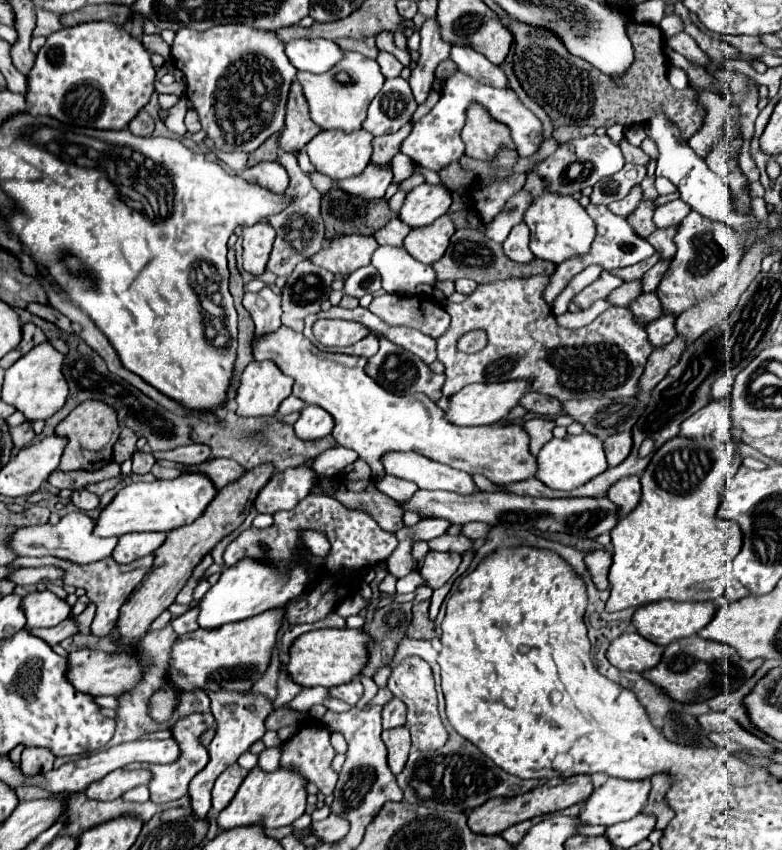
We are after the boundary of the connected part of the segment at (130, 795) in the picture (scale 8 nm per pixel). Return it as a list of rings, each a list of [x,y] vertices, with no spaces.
[[[139,785],[137,789],[131,789],[131,791],[127,791],[125,795],[123,795],[123,799],[127,799],[127,801],[149,801],[149,789],[143,785]]]

